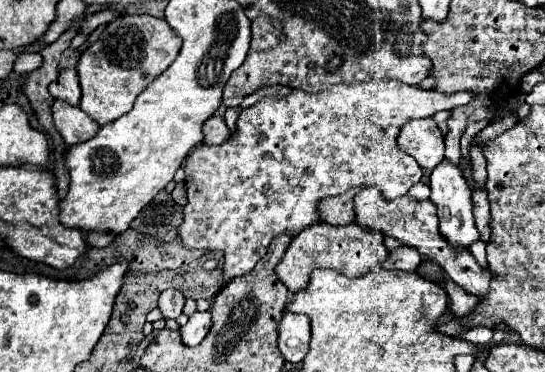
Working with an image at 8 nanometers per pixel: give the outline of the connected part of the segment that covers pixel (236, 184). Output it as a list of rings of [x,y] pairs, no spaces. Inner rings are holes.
[[[390,79],[336,85],[326,93],[296,89],[282,99],[260,99],[254,107],[242,109],[236,121],[236,133],[230,133],[222,145],[200,145],[186,159],[188,203],[178,235],[186,247],[224,251],[224,281],[244,275],[266,255],[276,235],[298,235],[308,225],[320,221],[316,207],[324,197],[340,195],[352,187],[366,187],[370,181],[382,181],[382,177],[394,177],[394,195],[406,195],[422,179],[422,169],[408,153],[398,149],[396,139],[400,127],[410,119],[432,117],[438,111],[468,105],[472,99],[474,95],[470,91],[444,95]]]

